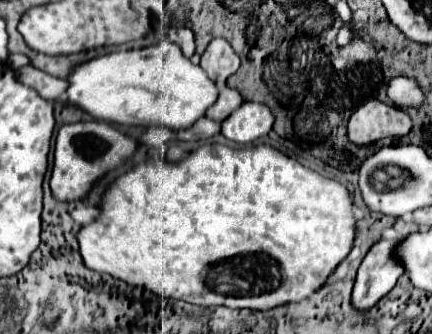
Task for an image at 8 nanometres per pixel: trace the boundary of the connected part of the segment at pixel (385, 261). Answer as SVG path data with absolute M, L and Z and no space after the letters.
M396 240L376 242L362 260L352 290L352 308L356 312L366 312L376 306L404 274L404 268L392 258L392 246L396 246Z

